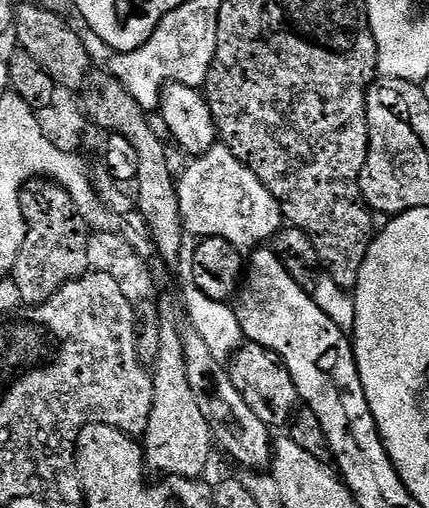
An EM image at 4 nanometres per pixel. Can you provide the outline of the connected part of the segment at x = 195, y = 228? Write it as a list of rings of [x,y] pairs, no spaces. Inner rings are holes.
[[[216,144],[188,162],[191,163],[184,168],[183,175],[177,178],[179,221],[188,235],[196,234],[199,240],[224,238],[238,248],[255,248],[284,229],[281,203],[244,162],[233,156],[229,147]]]

